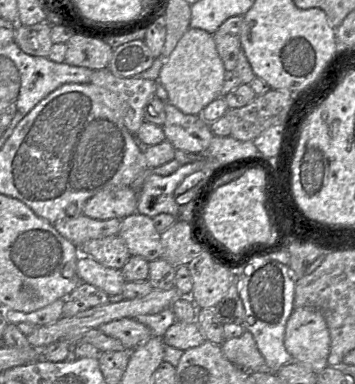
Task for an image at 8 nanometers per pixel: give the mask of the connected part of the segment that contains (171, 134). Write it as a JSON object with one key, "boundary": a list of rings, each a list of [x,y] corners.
{"boundary":[[[169,102],[164,103],[166,118],[162,128],[165,139],[175,150],[190,153],[205,150],[214,136],[210,123],[201,118],[201,115],[185,114]]]}

